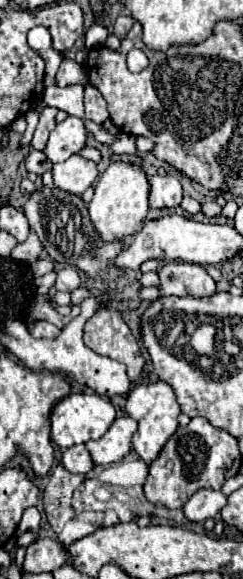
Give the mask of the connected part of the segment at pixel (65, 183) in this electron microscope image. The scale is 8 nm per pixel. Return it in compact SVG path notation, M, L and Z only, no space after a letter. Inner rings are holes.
M72 155L64 163L56 163L52 167L54 185L62 191L82 195L98 177L98 169L94 161L88 161L80 155Z

